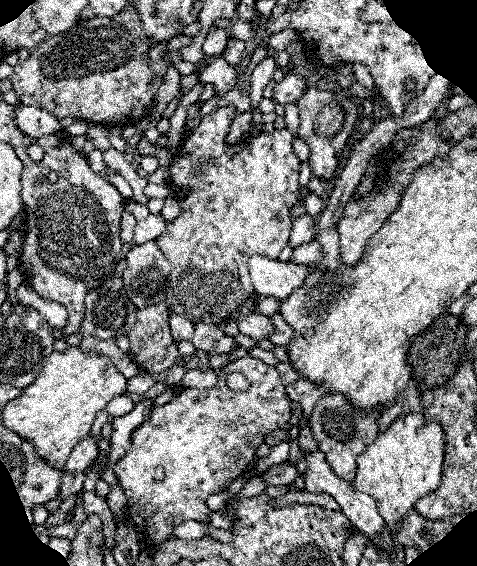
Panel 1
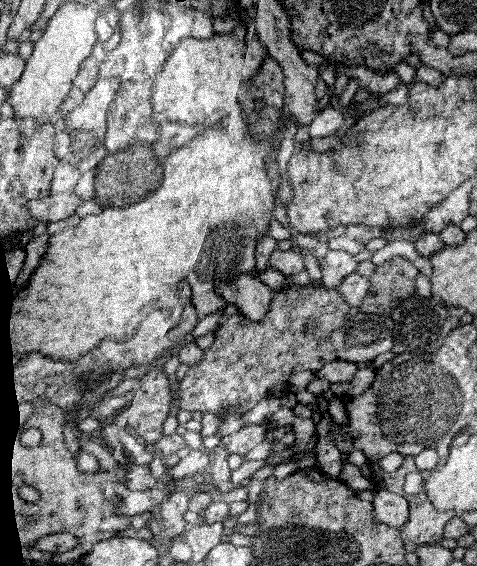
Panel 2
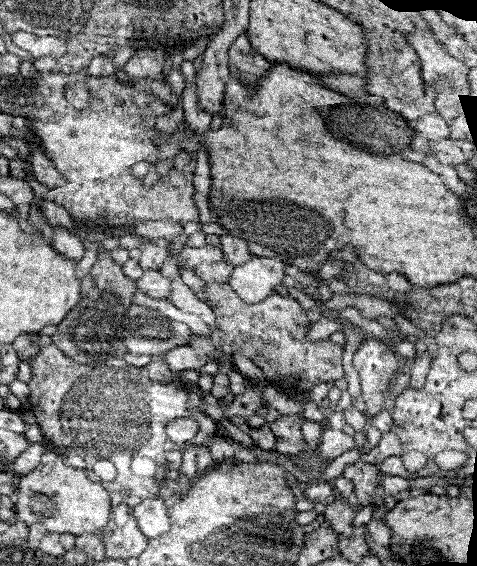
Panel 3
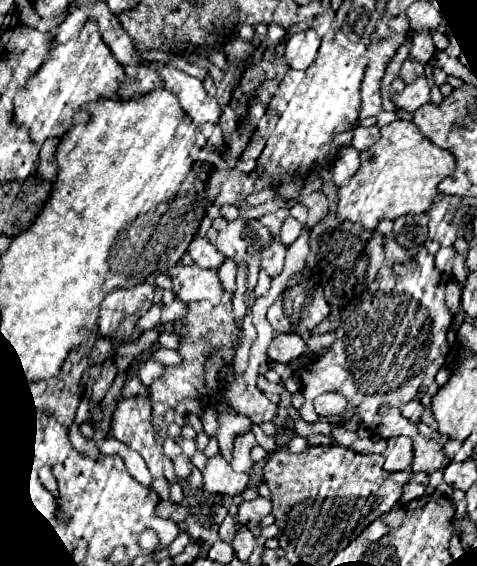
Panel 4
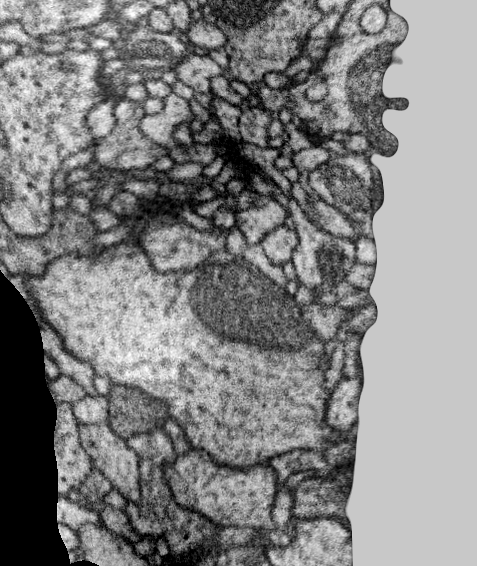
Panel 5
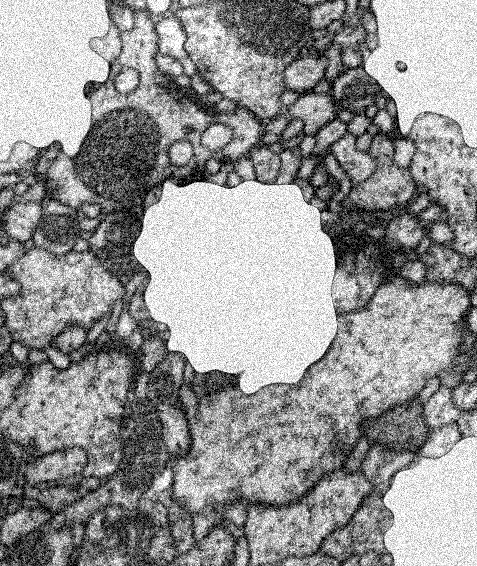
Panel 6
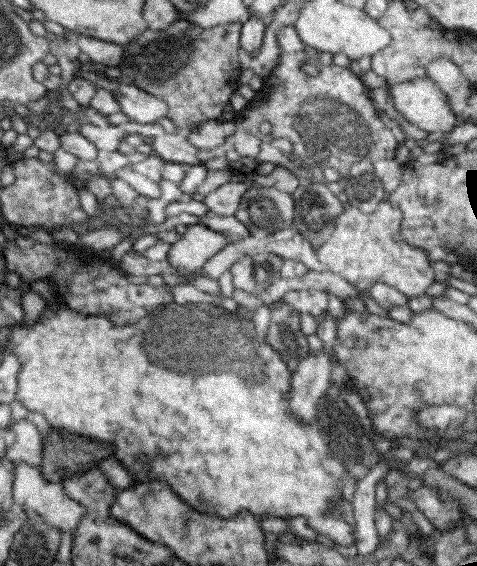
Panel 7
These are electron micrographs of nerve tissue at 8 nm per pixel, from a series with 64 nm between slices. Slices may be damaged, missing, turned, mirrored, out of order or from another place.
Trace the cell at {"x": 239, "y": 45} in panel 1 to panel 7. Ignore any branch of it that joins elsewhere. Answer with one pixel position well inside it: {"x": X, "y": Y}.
{"x": 81, "y": 90}

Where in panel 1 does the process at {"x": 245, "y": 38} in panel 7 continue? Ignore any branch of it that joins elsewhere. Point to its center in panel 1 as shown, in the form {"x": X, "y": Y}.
{"x": 36, "y": 123}

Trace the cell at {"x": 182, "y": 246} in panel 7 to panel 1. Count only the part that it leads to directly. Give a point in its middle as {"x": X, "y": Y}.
{"x": 279, "y": 280}

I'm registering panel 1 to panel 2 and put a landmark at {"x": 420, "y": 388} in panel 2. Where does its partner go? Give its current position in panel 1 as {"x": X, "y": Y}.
{"x": 80, "y": 250}

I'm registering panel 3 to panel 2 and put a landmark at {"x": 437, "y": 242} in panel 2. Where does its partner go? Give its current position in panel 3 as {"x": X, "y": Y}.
{"x": 64, "y": 248}

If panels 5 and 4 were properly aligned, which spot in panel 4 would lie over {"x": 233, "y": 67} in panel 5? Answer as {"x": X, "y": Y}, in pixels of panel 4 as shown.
{"x": 266, "y": 470}

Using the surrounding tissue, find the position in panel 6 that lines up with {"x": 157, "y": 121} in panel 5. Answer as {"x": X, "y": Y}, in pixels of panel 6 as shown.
{"x": 361, "y": 163}

